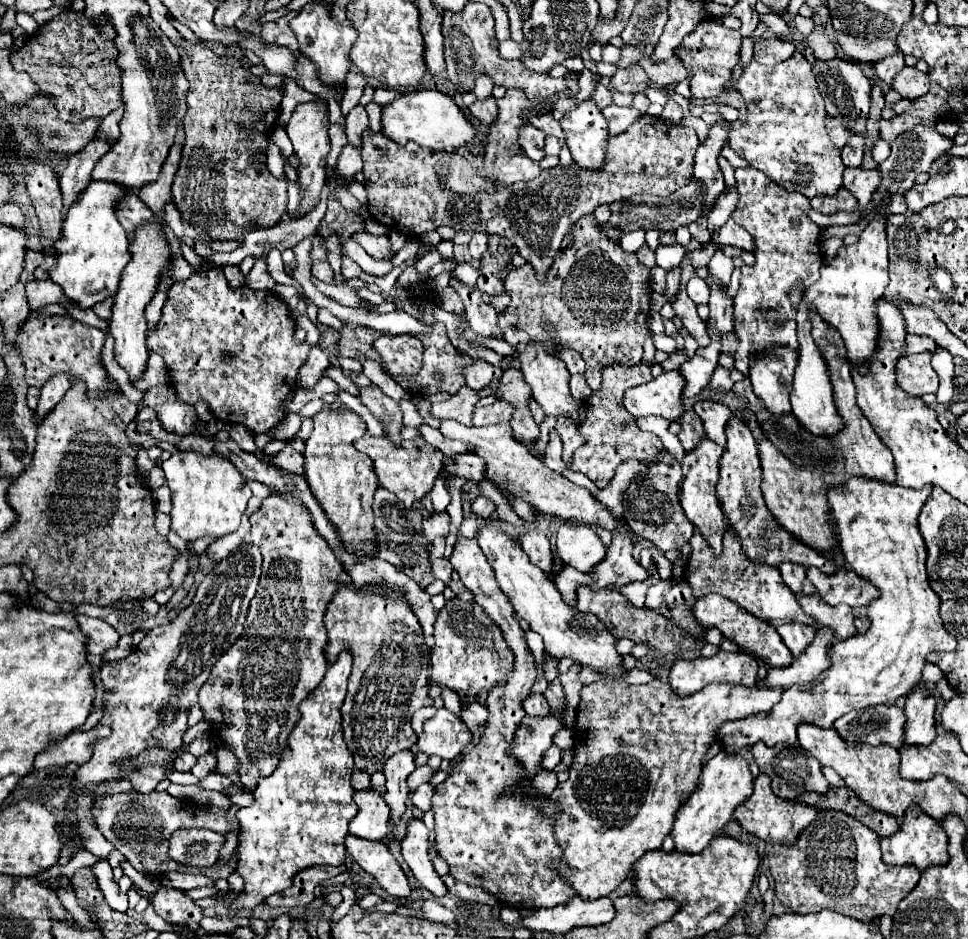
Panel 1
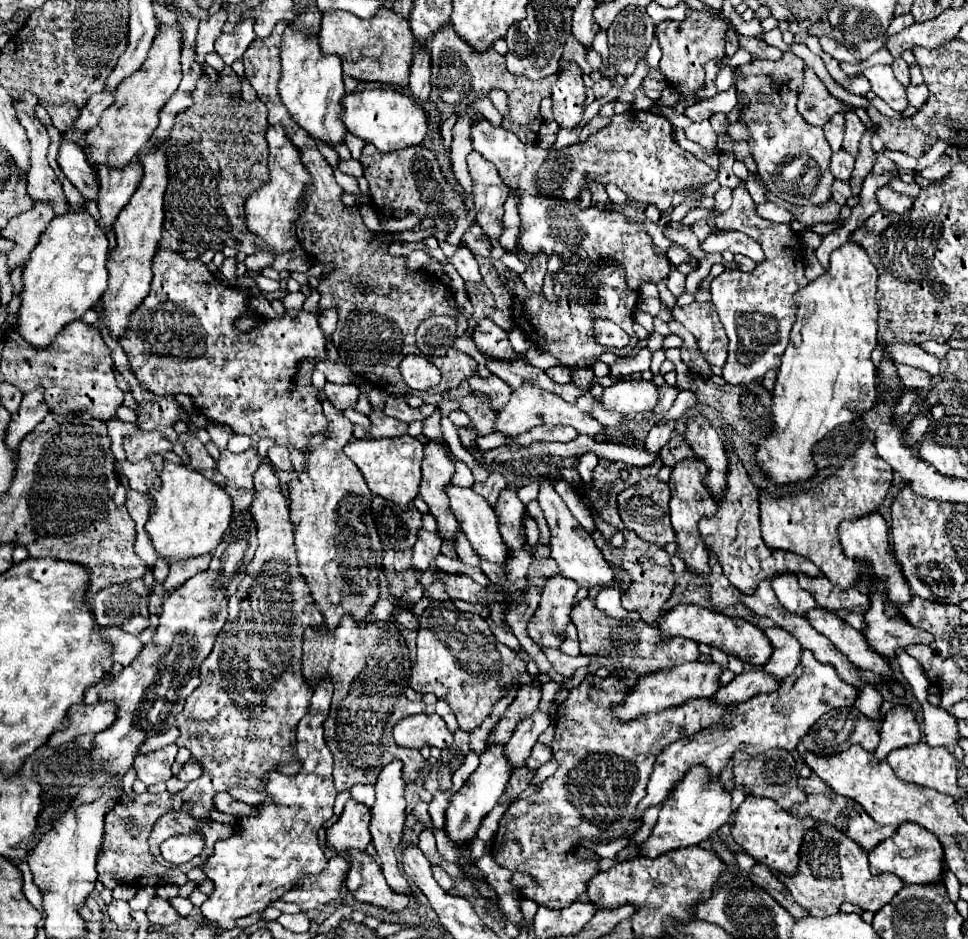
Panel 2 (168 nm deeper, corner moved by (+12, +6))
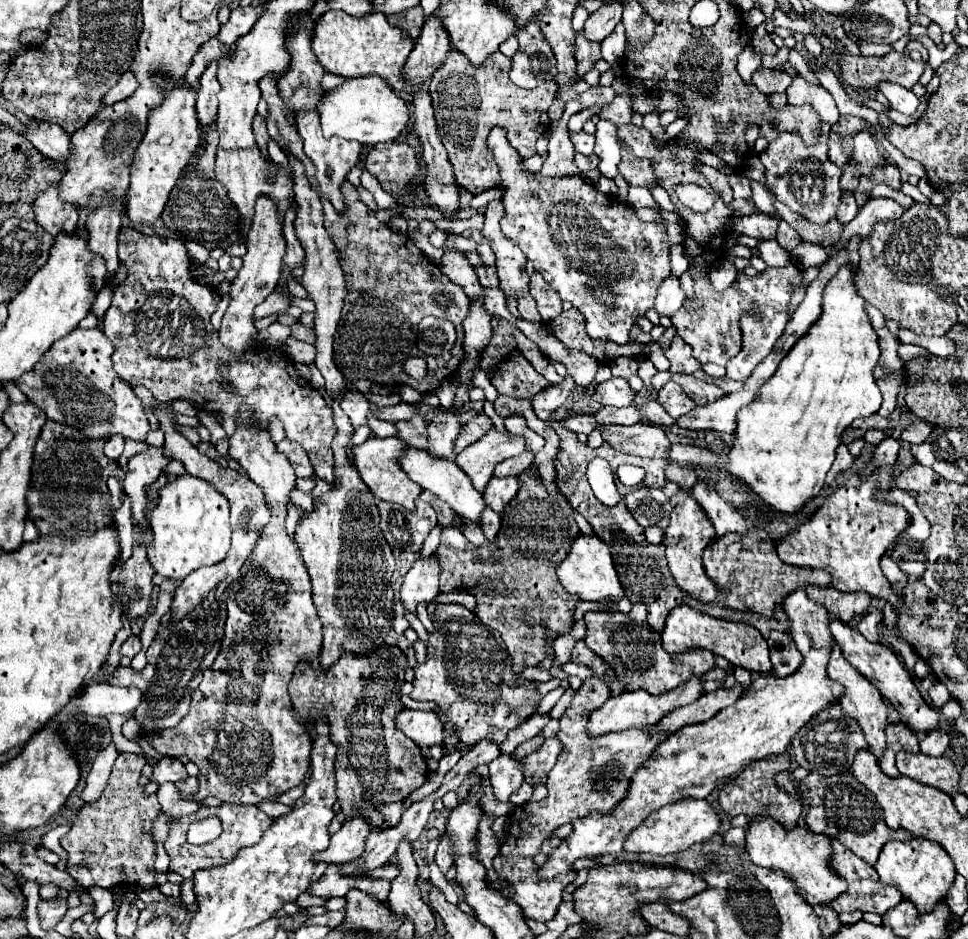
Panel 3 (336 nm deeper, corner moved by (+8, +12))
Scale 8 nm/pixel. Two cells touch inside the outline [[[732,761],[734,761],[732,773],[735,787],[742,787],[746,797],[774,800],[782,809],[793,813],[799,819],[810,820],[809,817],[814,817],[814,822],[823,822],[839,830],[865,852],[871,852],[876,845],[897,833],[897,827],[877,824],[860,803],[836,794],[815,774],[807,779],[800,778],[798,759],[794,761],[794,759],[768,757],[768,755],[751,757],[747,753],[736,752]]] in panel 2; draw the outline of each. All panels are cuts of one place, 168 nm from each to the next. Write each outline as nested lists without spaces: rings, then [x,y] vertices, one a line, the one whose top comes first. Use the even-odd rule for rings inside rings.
[[[736,752],[732,761],[734,761],[732,773],[734,775],[734,784],[736,784],[735,787],[742,787],[746,797],[774,800],[786,811],[789,811],[794,804],[806,801],[806,793],[798,787],[800,778],[798,775],[798,759],[794,761],[794,759],[768,757],[768,755],[751,757],[747,753]]]
[[[812,774],[807,779],[799,778],[798,787],[807,795],[805,802],[794,804],[789,810],[799,819],[810,820],[809,817],[814,817],[814,822],[823,822],[831,828],[839,830],[849,840],[854,841],[865,852],[871,852],[876,848],[876,845],[882,843],[897,833],[897,827],[891,825],[880,825],[873,821],[872,817],[866,813],[866,810],[857,801],[852,798],[846,798],[840,794],[836,794],[834,790],[828,787],[824,780]]]

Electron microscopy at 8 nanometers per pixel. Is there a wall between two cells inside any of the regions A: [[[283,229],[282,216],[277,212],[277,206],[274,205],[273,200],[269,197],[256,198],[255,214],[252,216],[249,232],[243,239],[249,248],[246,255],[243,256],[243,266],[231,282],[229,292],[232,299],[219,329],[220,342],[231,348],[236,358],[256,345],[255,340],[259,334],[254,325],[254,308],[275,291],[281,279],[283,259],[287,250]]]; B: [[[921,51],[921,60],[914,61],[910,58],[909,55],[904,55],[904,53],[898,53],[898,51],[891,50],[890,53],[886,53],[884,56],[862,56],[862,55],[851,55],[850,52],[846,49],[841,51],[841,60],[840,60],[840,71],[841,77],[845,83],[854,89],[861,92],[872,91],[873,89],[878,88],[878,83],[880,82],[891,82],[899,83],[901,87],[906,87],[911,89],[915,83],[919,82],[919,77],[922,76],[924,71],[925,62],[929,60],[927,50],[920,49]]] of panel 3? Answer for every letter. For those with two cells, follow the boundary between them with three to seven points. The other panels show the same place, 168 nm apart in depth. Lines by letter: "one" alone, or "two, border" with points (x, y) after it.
A: one
B: one

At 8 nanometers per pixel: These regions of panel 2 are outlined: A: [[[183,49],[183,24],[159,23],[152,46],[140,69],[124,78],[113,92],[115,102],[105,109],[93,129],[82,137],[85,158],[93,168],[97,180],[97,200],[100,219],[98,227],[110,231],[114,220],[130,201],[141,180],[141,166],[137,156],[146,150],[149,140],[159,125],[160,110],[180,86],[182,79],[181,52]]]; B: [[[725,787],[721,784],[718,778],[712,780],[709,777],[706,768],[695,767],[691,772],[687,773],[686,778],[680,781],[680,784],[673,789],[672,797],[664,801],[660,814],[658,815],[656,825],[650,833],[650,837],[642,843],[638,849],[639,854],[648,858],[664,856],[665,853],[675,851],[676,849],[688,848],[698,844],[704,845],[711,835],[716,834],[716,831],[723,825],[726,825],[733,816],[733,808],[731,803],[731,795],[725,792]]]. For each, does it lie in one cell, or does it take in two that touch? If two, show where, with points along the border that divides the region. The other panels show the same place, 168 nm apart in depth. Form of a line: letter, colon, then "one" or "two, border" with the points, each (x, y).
A: two, border (136, 158), (124, 168), (117, 169), (101, 166), (95, 171)
B: one

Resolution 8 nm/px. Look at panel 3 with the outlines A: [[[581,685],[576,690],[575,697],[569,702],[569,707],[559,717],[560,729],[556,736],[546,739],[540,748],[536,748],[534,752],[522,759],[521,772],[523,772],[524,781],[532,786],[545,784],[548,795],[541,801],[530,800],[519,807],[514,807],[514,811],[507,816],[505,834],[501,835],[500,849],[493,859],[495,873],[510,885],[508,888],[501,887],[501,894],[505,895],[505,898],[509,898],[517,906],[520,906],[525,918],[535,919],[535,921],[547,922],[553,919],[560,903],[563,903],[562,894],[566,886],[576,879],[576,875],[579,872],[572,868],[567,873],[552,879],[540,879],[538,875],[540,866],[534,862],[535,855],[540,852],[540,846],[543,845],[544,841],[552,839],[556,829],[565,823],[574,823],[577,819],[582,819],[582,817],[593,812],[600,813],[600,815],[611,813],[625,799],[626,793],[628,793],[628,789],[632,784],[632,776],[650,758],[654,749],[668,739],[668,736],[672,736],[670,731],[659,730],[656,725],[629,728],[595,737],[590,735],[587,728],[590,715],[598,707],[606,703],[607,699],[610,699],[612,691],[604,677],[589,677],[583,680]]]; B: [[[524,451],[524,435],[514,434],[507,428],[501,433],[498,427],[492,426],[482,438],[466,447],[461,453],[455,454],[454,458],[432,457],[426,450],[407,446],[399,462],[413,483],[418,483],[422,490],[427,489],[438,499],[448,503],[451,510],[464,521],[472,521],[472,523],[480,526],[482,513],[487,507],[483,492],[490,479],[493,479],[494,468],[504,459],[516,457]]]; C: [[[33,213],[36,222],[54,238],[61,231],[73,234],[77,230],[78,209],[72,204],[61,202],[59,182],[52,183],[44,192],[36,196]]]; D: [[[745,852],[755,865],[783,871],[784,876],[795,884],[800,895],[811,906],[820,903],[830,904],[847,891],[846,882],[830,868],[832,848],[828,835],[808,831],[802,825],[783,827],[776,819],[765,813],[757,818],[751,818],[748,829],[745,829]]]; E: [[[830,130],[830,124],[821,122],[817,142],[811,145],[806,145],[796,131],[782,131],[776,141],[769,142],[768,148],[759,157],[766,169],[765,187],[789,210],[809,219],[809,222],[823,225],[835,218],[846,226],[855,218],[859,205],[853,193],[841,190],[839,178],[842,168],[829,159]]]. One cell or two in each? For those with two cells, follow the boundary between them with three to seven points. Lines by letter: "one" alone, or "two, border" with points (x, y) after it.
A: two, border (555, 736), (562, 747), (547, 774), (545, 784)
B: two, border (454, 458), (455, 464), (467, 476), (471, 484), (482, 492)
C: one
D: one
E: two, border (843, 191), (840, 194), (835, 218)

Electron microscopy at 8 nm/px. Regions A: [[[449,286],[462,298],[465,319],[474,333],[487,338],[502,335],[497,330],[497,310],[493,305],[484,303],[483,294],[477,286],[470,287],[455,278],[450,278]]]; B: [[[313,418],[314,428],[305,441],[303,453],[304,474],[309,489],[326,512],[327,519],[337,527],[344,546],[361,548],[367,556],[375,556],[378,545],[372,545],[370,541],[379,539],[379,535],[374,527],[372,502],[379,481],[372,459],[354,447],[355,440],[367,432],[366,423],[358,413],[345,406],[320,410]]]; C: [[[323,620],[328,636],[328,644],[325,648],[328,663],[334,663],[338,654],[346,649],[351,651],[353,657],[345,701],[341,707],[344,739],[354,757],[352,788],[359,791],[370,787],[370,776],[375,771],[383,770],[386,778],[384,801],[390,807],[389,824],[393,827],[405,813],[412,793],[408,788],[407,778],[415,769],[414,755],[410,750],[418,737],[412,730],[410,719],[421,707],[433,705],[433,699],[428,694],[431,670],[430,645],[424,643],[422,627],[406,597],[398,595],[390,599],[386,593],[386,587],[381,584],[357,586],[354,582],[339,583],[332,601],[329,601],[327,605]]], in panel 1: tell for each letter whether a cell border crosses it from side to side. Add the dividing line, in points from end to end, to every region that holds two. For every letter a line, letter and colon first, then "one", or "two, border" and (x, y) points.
A: one
B: one
C: two, border (409, 750), (403, 749), (394, 752), (383, 763), (383, 769)

